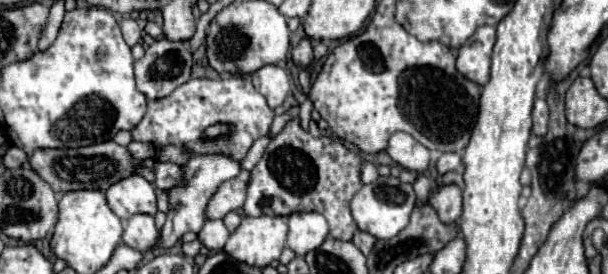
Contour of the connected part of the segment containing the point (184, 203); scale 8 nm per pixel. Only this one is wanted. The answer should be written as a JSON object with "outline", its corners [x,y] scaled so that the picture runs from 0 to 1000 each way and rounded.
{"outline":[[[270,529],[270,536],[257,536],[257,573],[266,580],[266,588],[286,588],[286,595],[296,595],[303,609],[303,668],[280,690],[276,697],[276,719],[280,719],[280,777],[273,792],[273,821],[266,836],[266,880],[260,880],[263,901],[283,901],[296,880],[296,865],[306,850],[306,843],[316,843],[316,850],[329,850],[332,821],[339,814],[339,748],[345,734],[345,719],[355,704],[355,690],[375,661],[375,653],[385,653],[398,609],[395,609],[395,588],[385,588],[378,566],[368,566],[368,558],[339,558],[339,573],[326,573],[322,558],[313,558],[306,566],[303,551],[296,544],[286,544],[283,529]]]}

